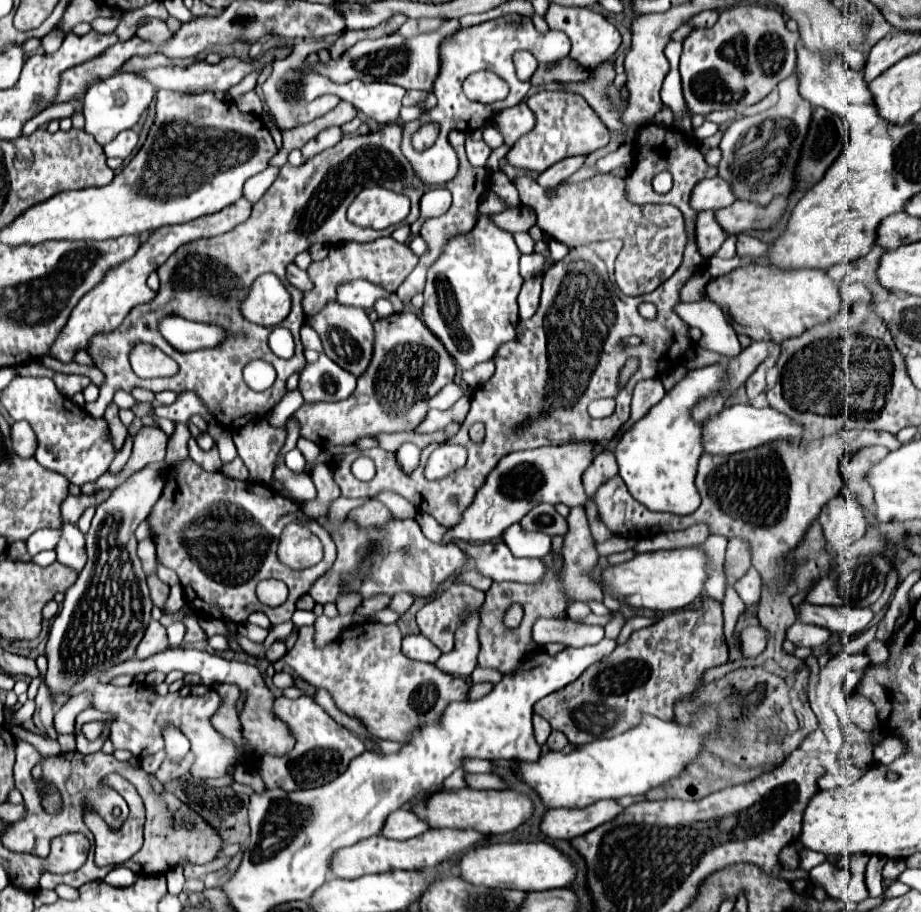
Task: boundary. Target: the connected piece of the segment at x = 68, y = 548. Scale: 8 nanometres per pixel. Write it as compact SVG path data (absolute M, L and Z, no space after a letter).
M63 523L61 527L61 539L55 547L57 561L71 567L71 569L83 569L87 555L85 555L85 537L73 523Z

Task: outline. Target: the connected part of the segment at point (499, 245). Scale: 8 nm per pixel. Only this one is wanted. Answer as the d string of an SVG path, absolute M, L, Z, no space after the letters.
M481 215L469 233L449 237L437 261L429 267L421 317L461 369L493 359L501 345L516 339L517 295L523 285L519 257L513 235Z

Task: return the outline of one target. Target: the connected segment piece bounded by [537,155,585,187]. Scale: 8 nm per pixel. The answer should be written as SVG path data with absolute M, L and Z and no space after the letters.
M577 155L577 157L567 157L559 163L555 163L551 169L543 171L537 181L541 185L547 185L547 187L555 187L559 183L563 183L565 179L569 179L577 169L581 169L581 165L585 163L585 157L583 155Z

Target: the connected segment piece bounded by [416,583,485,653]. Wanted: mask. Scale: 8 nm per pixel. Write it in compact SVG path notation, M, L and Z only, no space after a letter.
M447 585L445 589L441 589L419 613L416 614L416 622L421 629L421 635L425 635L431 643L435 643L443 653L451 651L453 649L453 637L455 637L455 631L465 623L465 613L479 613L481 607L485 603L485 593L483 591L477 591L473 587L467 587L467 585Z

